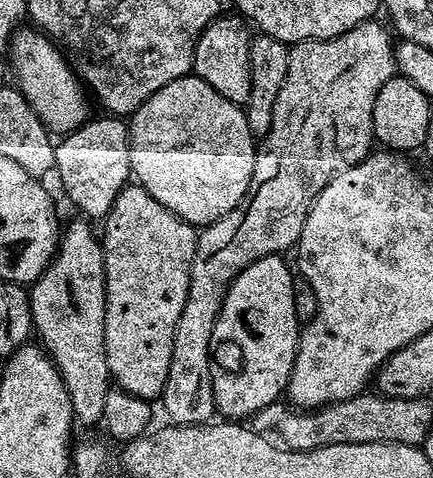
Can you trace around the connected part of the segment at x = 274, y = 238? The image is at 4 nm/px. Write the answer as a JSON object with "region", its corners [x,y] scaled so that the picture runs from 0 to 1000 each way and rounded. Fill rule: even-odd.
{"region":[[[850,44],[836,48],[767,82],[716,82],[702,90],[679,92],[679,96],[670,100],[667,153],[658,153],[658,178],[649,178],[649,195],[640,203],[640,220],[630,220],[630,262],[621,270],[621,278],[605,285],[603,297],[596,301],[589,318],[584,370],[575,379],[575,395],[557,423],[520,454],[510,454],[497,467],[476,469],[476,473],[457,485],[450,504],[446,554],[436,571],[436,613],[427,630],[427,646],[418,655],[418,663],[409,663],[409,688],[400,688],[400,755],[390,755],[390,789],[381,789],[381,814],[372,828],[376,860],[395,874],[388,879],[393,879],[397,887],[467,889],[490,883],[492,870],[499,866],[497,833],[492,831],[492,814],[487,812],[487,707],[492,705],[492,688],[501,680],[501,663],[510,655],[510,638],[524,619],[524,605],[538,586],[545,584],[568,559],[584,554],[584,546],[594,546],[614,533],[663,529],[670,517],[674,523],[691,506],[704,454],[714,446],[723,421],[741,404],[741,395],[751,395],[751,387],[760,387],[760,379],[769,379],[769,370],[778,370],[778,362],[788,362],[797,354],[824,345],[834,335],[859,322],[861,293],[866,289],[866,272],[861,270],[861,211],[871,211],[871,195],[880,195],[880,178],[889,178],[889,169],[898,169],[917,149],[912,136],[912,90],[908,88],[908,79],[903,82],[905,67],[896,63],[891,54],[885,59],[880,50],[866,46],[868,44]]]}

